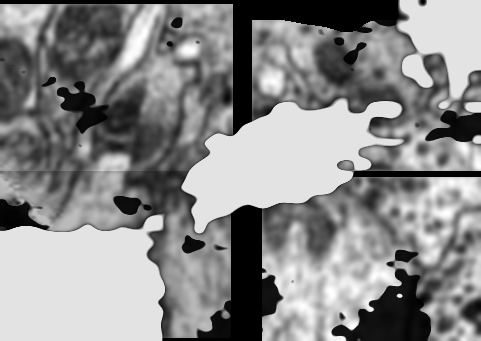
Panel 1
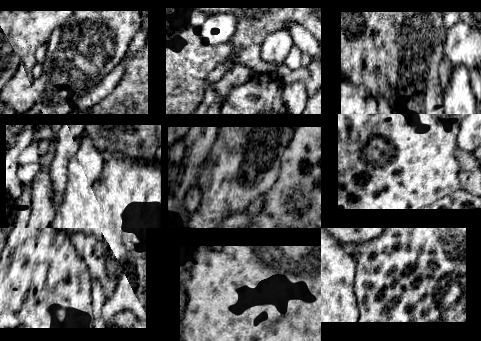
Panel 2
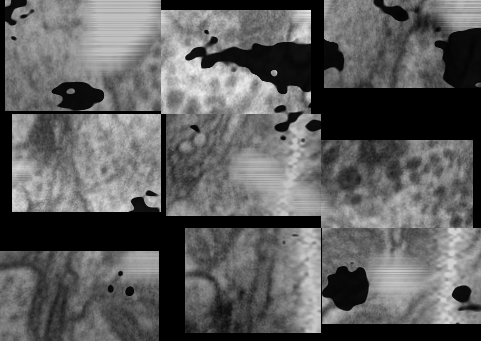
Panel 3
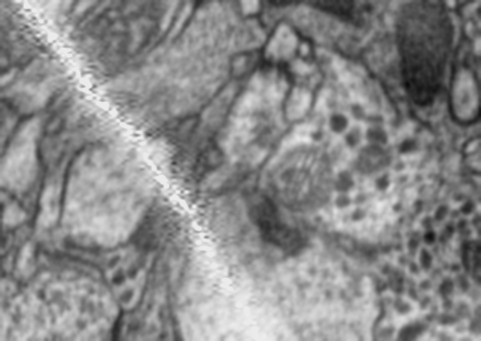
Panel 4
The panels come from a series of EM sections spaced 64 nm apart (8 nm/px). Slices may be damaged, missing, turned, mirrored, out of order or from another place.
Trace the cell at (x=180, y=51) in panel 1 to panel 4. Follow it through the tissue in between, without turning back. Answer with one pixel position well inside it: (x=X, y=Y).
(x=250, y=1)

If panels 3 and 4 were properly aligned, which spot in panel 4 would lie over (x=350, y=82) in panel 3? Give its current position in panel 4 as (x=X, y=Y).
(x=175, y=113)

